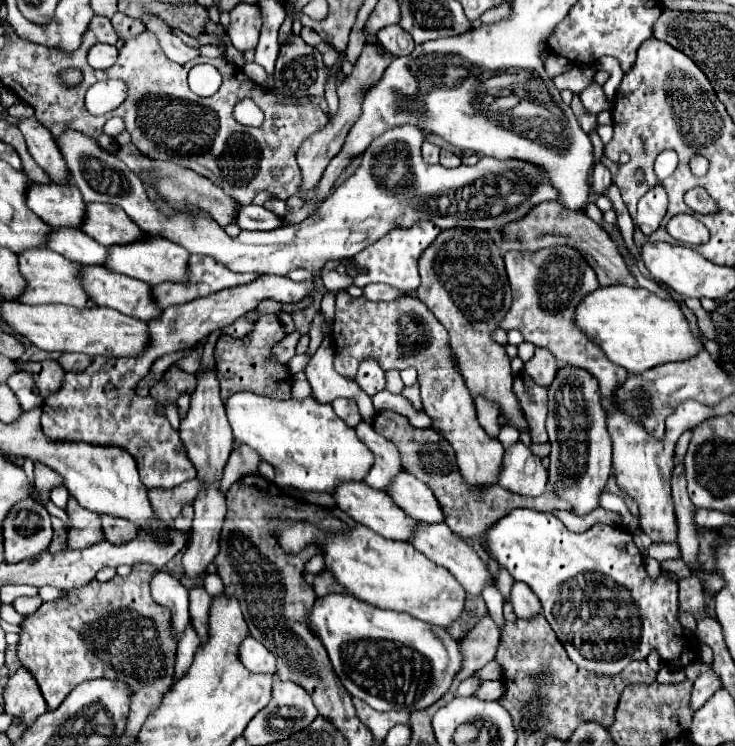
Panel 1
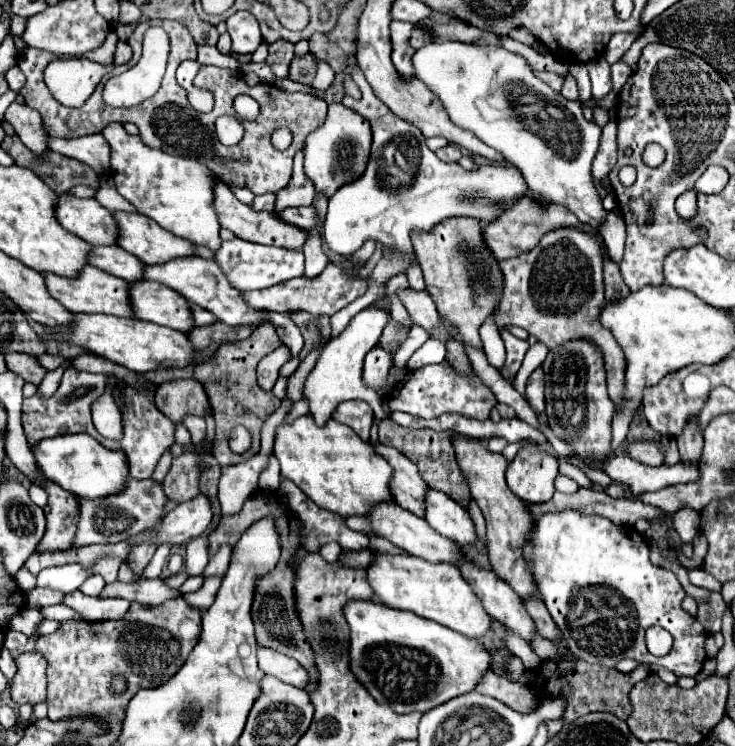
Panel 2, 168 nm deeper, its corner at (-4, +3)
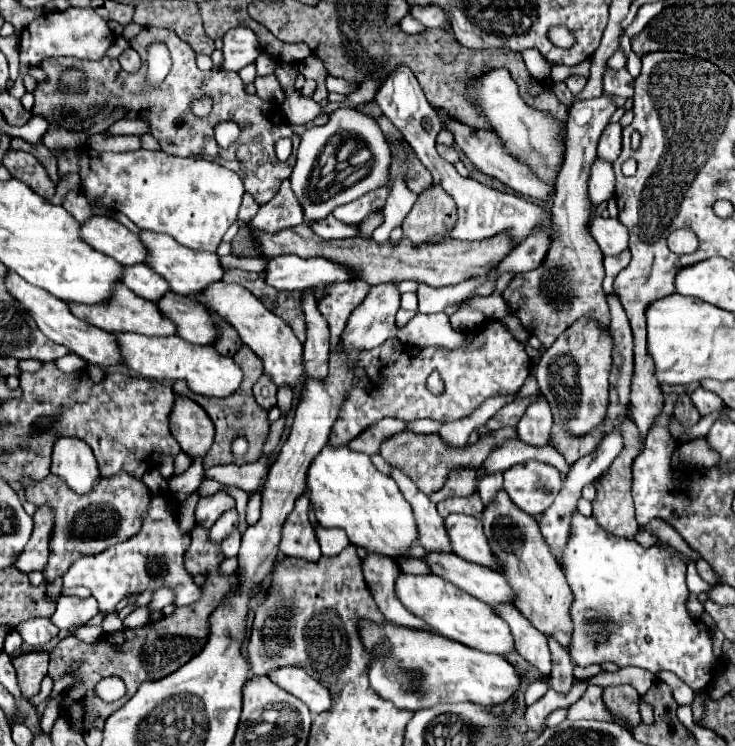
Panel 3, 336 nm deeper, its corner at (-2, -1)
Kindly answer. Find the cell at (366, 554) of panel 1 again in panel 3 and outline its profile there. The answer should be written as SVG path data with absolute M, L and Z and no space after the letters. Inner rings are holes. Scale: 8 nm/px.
M400 574L396 580L396 596L400 602L418 618L428 622L438 634L460 642L464 646L490 652L490 654L508 654L514 652L514 638L510 634L510 626L484 602L466 594L458 586L446 582L436 574L428 576L414 576L414 574Z

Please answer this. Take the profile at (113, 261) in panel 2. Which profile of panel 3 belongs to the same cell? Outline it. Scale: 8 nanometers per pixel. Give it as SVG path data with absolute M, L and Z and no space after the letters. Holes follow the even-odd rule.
M146 264L126 266L122 284L126 284L134 294L138 294L140 298L146 298L150 302L158 302L170 290L168 282L160 274L150 270Z

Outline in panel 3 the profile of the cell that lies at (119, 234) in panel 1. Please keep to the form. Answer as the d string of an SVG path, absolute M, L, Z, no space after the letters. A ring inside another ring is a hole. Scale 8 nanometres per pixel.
M142 230L140 240L148 248L146 264L154 272L158 272L170 284L172 292L176 292L176 294L194 296L194 294L200 294L202 290L206 290L210 284L222 280L224 270L222 270L218 254L186 250L186 246L178 246L178 242L174 242L174 238L170 238L168 234L158 234L158 232L150 232L150 230Z

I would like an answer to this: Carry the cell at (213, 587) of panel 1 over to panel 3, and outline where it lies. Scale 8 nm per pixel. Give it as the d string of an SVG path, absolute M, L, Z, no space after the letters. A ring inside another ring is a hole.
M238 532L228 534L228 536L222 540L222 550L224 550L226 558L236 556L236 554L238 554L238 546L240 546L240 534L238 534Z

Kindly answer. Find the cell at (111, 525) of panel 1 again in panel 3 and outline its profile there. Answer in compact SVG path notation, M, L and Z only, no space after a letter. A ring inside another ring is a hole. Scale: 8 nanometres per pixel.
M50 474L42 482L34 482L34 484L26 486L26 500L36 504L36 506L48 506L50 504L50 510L54 512L54 530L50 536L50 558L48 558L48 564L44 566L44 578L48 582L52 582L58 576L66 574L66 570L80 556L100 554L108 546L114 546L118 542L126 542L128 538L138 534L138 530L142 526L142 514L146 512L146 508L150 504L150 490L146 488L146 484L142 480L138 480L130 474L116 474L114 478L98 478L98 482L94 484L94 490L90 494L80 496L80 494L74 494L74 490L70 490L58 476Z

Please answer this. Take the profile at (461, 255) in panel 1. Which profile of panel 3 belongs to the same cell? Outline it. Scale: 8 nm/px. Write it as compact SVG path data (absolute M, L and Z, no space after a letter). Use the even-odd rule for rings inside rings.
M432 184L418 196L410 214L402 222L402 230L412 242L426 242L434 234L450 232L454 222L454 200L442 190L442 186Z

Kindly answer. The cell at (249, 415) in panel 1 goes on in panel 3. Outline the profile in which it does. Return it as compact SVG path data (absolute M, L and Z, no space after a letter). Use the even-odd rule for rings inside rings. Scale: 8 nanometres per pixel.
M324 446L308 470L308 488L320 526L342 528L350 544L364 548L368 554L384 556L394 562L410 558L410 548L418 544L412 508L404 502L396 482L374 468L370 456L346 446Z

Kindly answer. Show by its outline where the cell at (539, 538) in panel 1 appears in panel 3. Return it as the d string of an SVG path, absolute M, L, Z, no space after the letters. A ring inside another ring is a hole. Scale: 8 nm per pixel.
M580 512L572 516L570 540L564 548L564 572L566 580L574 592L572 622L574 636L570 646L570 656L578 666L616 662L618 666L638 666L650 672L674 672L682 682L686 682L694 692L710 686L714 674L718 672L718 662L712 652L712 638L702 620L694 620L688 614L688 586L686 586L686 562L670 554L662 546L642 548L638 542L628 538L618 538L602 530L596 520L584 518Z

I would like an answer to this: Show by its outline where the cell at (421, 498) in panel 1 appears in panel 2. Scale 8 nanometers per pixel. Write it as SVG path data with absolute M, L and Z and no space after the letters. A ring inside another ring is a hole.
M428 488L428 494L424 498L426 506L426 522L442 536L454 540L456 544L474 544L476 532L472 518L468 516L468 510L464 510L458 502L454 502L450 496L446 496L440 490Z

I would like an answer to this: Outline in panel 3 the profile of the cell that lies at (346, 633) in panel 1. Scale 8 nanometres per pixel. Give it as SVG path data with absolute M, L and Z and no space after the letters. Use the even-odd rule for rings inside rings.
M360 622L362 640L368 650L380 650L380 658L370 664L370 684L386 700L398 708L420 710L434 704L450 702L474 702L480 706L502 704L514 696L520 686L520 674L516 668L498 654L478 652L468 646L444 638L436 632L408 630L390 622L376 626L372 622Z

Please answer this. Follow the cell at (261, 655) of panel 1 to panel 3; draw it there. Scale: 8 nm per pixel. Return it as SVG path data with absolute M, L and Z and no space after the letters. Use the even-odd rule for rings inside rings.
M294 666L278 668L278 670L272 670L268 676L280 688L284 688L292 696L300 698L310 708L312 714L322 714L332 706L328 688L322 682L308 676L302 668L294 668Z

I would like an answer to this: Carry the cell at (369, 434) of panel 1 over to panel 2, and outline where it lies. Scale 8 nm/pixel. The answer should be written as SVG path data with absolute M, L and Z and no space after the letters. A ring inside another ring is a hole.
M380 442L374 444L374 450L386 458L386 462L392 466L392 478L390 478L390 492L392 498L404 506L406 510L424 516L424 494L426 494L426 482L420 478L418 468L398 450L384 446Z

